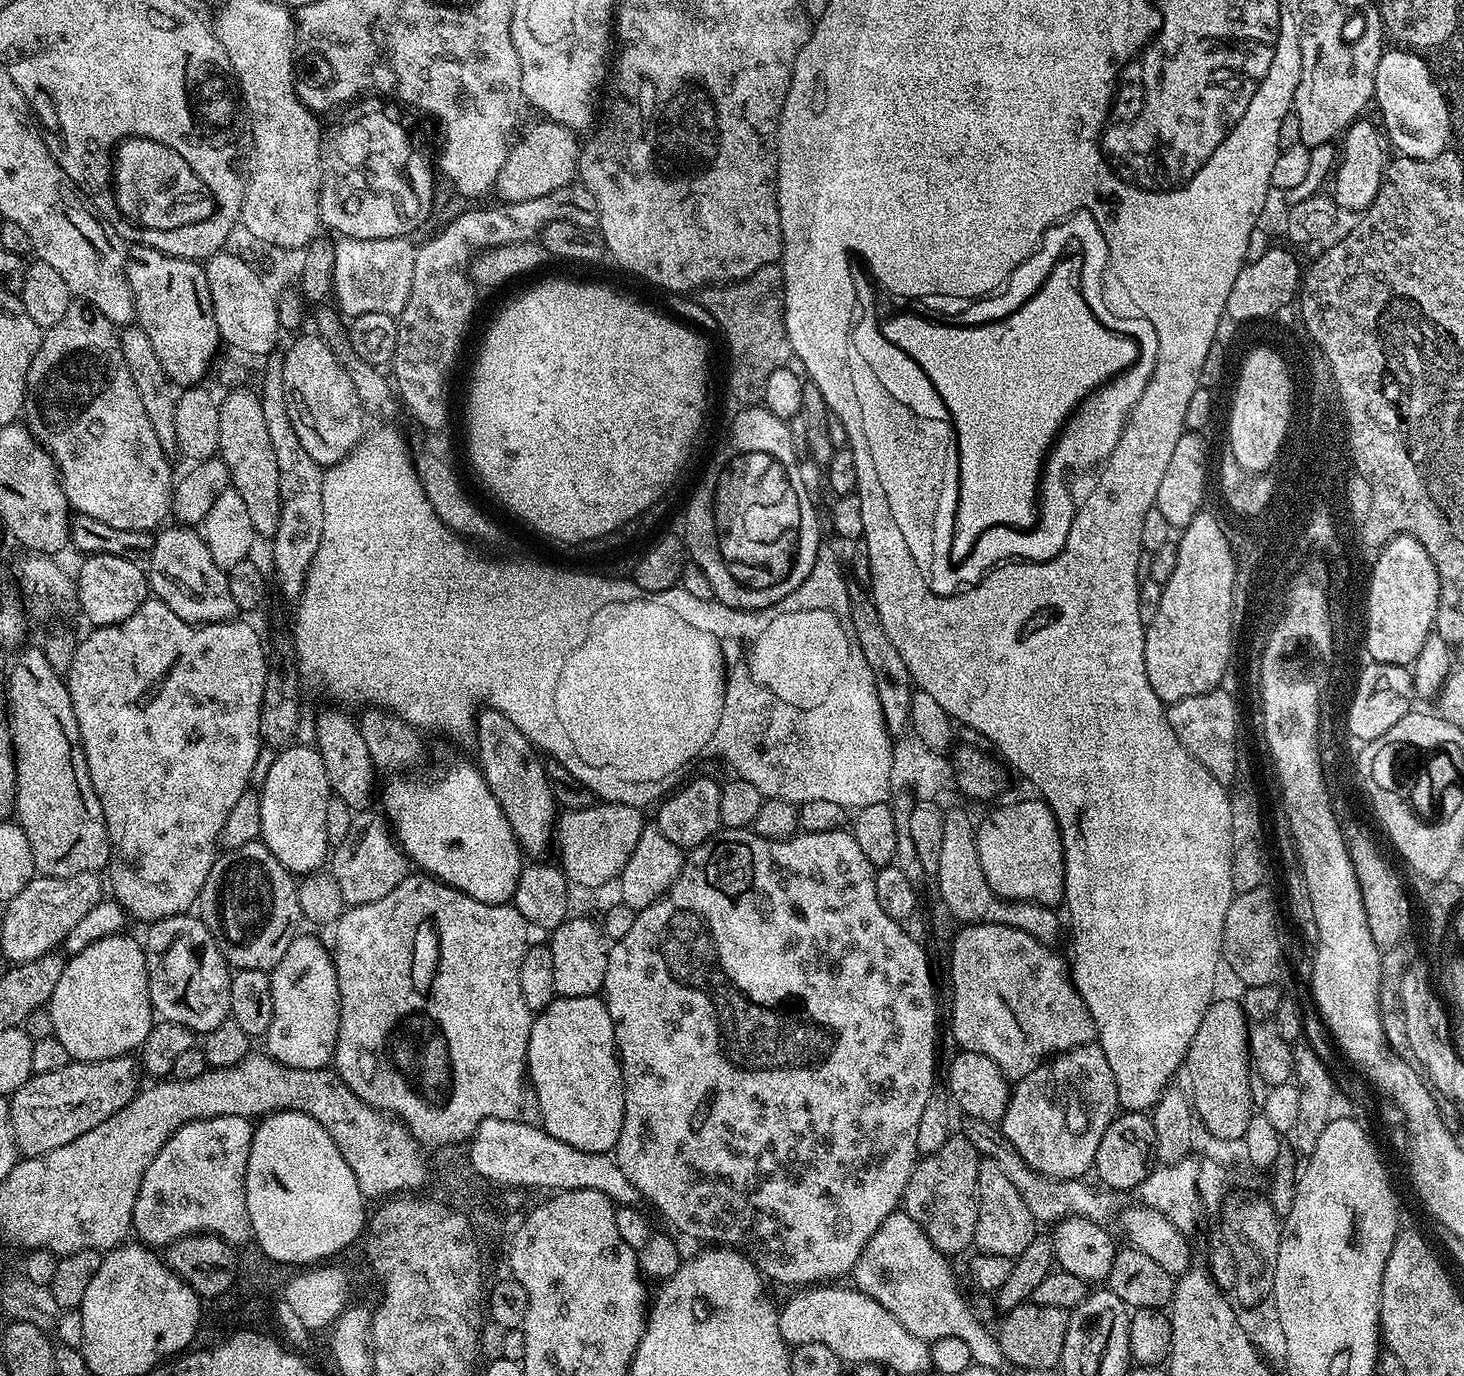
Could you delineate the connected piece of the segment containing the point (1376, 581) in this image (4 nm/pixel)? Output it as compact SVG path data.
M1393 536L1383 545L1375 558L1376 565L1371 565L1368 577L1368 585L1374 589L1374 606L1370 610L1374 623L1370 626L1368 645L1370 651L1375 650L1376 654L1371 659L1408 666L1415 660L1418 650L1422 650L1422 642L1426 642L1426 638L1433 635L1440 597L1440 579L1434 570L1430 554L1426 554L1422 542L1418 542L1412 536Z

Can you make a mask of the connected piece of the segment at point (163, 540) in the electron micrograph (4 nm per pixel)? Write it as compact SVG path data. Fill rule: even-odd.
M192 526L168 527L155 533L152 554L146 560L151 595L170 606L187 624L222 624L233 619L238 609L230 594L227 571L214 562L203 535Z

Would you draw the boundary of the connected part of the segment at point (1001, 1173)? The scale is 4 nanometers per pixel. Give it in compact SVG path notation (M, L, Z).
M981 1159L976 1187L978 1222L976 1223L975 1247L989 1256L1015 1258L1030 1246L1033 1236L1038 1232L1038 1221L1032 1217L1018 1186L1010 1182L1006 1170L996 1160Z

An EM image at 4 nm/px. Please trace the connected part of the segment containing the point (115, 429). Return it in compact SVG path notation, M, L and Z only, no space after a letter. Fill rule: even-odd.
M73 302L66 310L66 318L62 318L62 322L58 322L53 328L44 332L42 342L38 346L38 354L34 354L34 362L30 362L24 408L26 416L28 412L27 427L31 428L33 436L51 452L52 459L56 462L60 484L68 499L68 507L73 513L98 518L98 522L106 522L106 526L115 526L117 530L139 532L159 529L169 519L174 487L174 475L172 476L172 468L168 465L169 457L154 435L154 426L150 426L150 418L146 418L146 406L142 406L142 398L138 398L138 386L134 386L130 366L126 366L126 358L122 358L117 325L112 324L110 318L106 318L106 314L99 312L94 305Z

